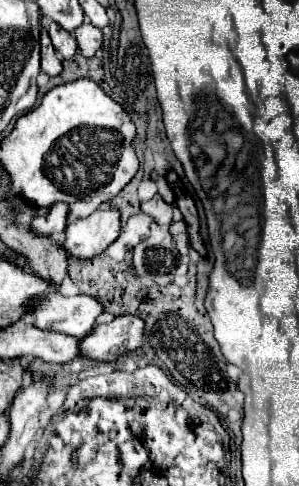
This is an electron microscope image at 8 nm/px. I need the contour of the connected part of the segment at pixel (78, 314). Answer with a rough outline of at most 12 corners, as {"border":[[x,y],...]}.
{"border":[[87,295],[35,299],[27,317],[41,331],[81,339],[103,305]]}

